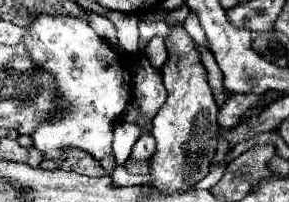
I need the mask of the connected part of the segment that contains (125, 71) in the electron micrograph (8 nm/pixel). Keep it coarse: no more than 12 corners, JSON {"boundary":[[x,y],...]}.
{"boundary":[[40,16],[22,40],[58,80],[62,120],[36,128],[38,168],[66,150],[108,174],[130,58],[84,20]]}

